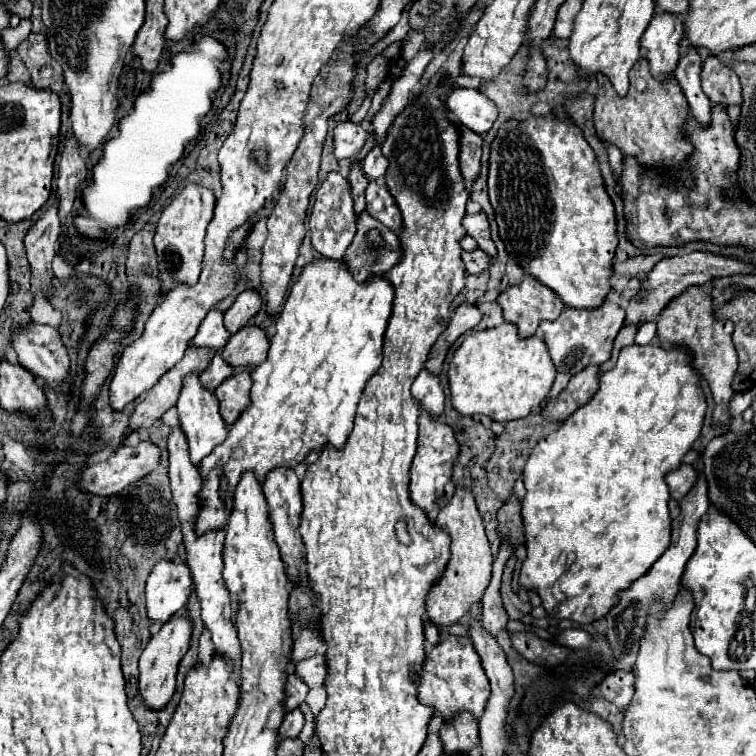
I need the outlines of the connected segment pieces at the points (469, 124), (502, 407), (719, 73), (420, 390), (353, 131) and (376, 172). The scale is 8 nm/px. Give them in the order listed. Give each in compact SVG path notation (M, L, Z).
M456 87L446 99L450 111L466 129L486 135L498 119L498 107L478 89Z
M510 323L466 335L448 365L452 407L464 417L486 415L498 423L526 417L546 399L554 377L556 369L542 337L520 339Z
M708 57L702 67L702 89L714 105L740 105L742 91L736 73L730 67L722 67L716 57Z
M420 371L420 375L412 383L414 401L418 401L420 411L430 413L432 419L438 419L444 411L444 391L440 387L440 379L436 375Z
M344 121L338 123L334 129L334 155L336 159L344 159L344 157L354 157L360 153L360 149L364 147L368 135L364 131L362 125L352 123L352 121Z
M378 145L378 147L372 147L370 153L368 153L368 155L364 157L364 161L362 161L362 171L364 171L364 175L370 177L370 179L378 179L378 177L382 177L382 175L386 173L386 169L388 169L388 161L386 161L386 157L382 155L380 145Z

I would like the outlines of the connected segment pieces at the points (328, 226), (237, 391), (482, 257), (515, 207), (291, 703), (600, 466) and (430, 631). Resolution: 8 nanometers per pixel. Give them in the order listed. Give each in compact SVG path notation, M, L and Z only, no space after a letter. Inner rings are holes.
M328 173L326 181L316 191L316 203L310 215L310 233L312 233L312 247L324 259L342 259L346 247L350 245L356 233L356 215L354 215L354 199L350 195L348 179L340 173Z
M234 373L228 377L216 391L214 395L220 401L220 415L224 423L230 427L234 417L242 413L242 405L246 405L246 397L250 393L250 373Z
M482 249L464 251L462 255L464 255L464 257L462 257L462 261L464 261L464 265L466 265L466 271L468 271L468 273L482 273L482 271L486 271L486 269L494 263L494 259L492 259L492 257L488 257L486 253L482 253Z
M544 115L544 117L528 117L524 121L516 121L510 119L506 121L500 129L496 139L492 141L490 147L490 175L488 175L488 189L490 189L490 203L496 211L496 223L498 223L498 231L500 231L500 239L506 245L508 255L534 279L538 279L542 285L546 285L548 289L552 289L558 299L562 299L562 303L566 307L572 309L596 309L604 303L606 295L612 291L612 259L618 247L618 233L616 233L616 215L614 215L614 203L610 199L610 195L606 193L604 187L604 179L600 175L598 169L598 161L594 157L594 151L590 149L590 145L586 143L582 131L572 123L572 121L560 121L556 115Z
M290 675L286 679L286 699L284 699L284 711L294 711L300 707L300 703L306 699L306 693L308 693L308 687L302 685L302 681L298 681L296 675Z
M630 345L624 347L618 355L616 367L602 373L600 377L600 389L598 393L588 401L588 405L584 405L582 409L578 409L574 415L570 415L554 433L550 433L548 437L540 439L532 451L532 455L528 457L526 465L524 465L524 487L526 487L526 497L522 501L522 521L524 521L524 537L526 537L526 559L520 567L520 575L518 575L518 585L524 587L526 591L534 591L540 595L542 605L546 609L546 613L556 615L560 611L560 615L564 619L572 619L574 623L580 625L590 625L594 621L600 621L602 617L606 617L616 605L618 605L618 595L626 589L630 589L630 585L642 577L652 563L666 551L666 547L670 545L670 515L668 515L668 485L664 481L664 475L668 471L672 471L674 467L680 465L682 457L688 453L690 445L698 439L700 429L702 429L702 421L706 415L706 401L704 401L704 393L698 385L700 377L694 371L692 363L690 363L690 355L684 349L670 349L666 351L664 347L656 347L656 345Z
M424 621L424 647L434 647L440 639L440 633L438 633L438 627L432 623L432 621Z

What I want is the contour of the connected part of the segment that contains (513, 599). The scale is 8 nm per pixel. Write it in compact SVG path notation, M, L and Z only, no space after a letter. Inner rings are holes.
M510 559L504 567L504 575L502 575L502 587L500 587L500 595L502 595L502 601L504 601L504 609L508 613L510 619L520 619L524 615L530 613L530 603L520 603L518 595L512 591L510 587L510 581L512 581L512 573L510 573L510 563L514 563L514 559Z

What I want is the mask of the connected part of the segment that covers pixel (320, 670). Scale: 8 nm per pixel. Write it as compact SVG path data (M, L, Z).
M314 655L310 659L304 659L296 665L298 677L312 689L312 687L322 687L324 677L326 677L326 661L322 655Z

